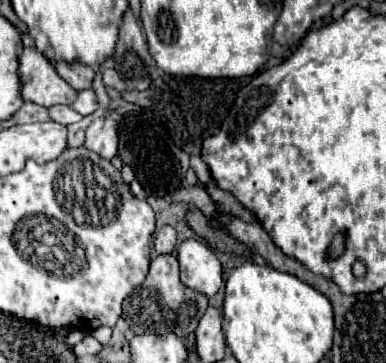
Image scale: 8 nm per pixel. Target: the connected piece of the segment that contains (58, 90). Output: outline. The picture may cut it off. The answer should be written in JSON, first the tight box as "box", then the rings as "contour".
{"box":[20,47,76,107],"contour":[[[30,47],[20,55],[20,81],[20,97],[42,107],[72,105],[76,99],[76,91],[56,73],[52,63]]]}

